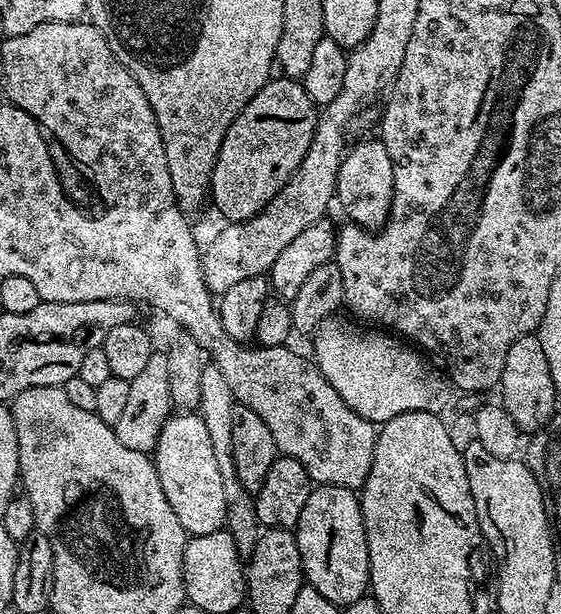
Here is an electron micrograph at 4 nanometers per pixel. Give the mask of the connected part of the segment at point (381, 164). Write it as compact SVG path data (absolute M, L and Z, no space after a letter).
M380 138L365 139L348 148L337 174L336 202L345 210L345 219L366 229L380 229L389 219L393 204L393 162Z

